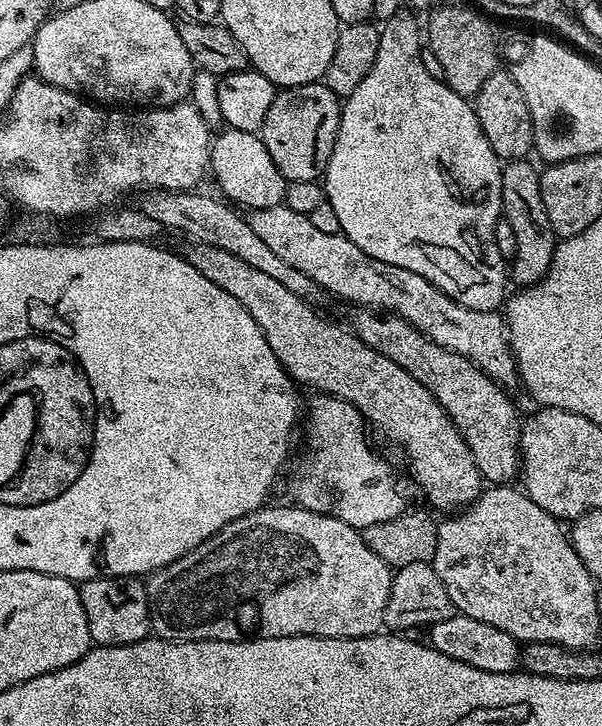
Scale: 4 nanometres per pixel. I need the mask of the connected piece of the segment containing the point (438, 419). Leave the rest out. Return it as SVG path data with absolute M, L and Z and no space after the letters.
M196 241L186 244L182 255L185 260L214 282L214 286L226 290L230 298L238 298L246 306L246 314L258 322L274 358L287 370L297 385L316 388L317 393L337 396L350 402L360 415L384 440L400 447L408 459L408 472L412 480L424 491L429 509L437 508L440 514L455 514L474 503L482 491L482 477L474 462L470 446L449 420L446 410L411 374L406 374L398 362L390 362L386 354L378 354L357 338L355 331L343 328L315 312L309 301L298 298L276 281L247 265L242 258L227 253L216 246Z

